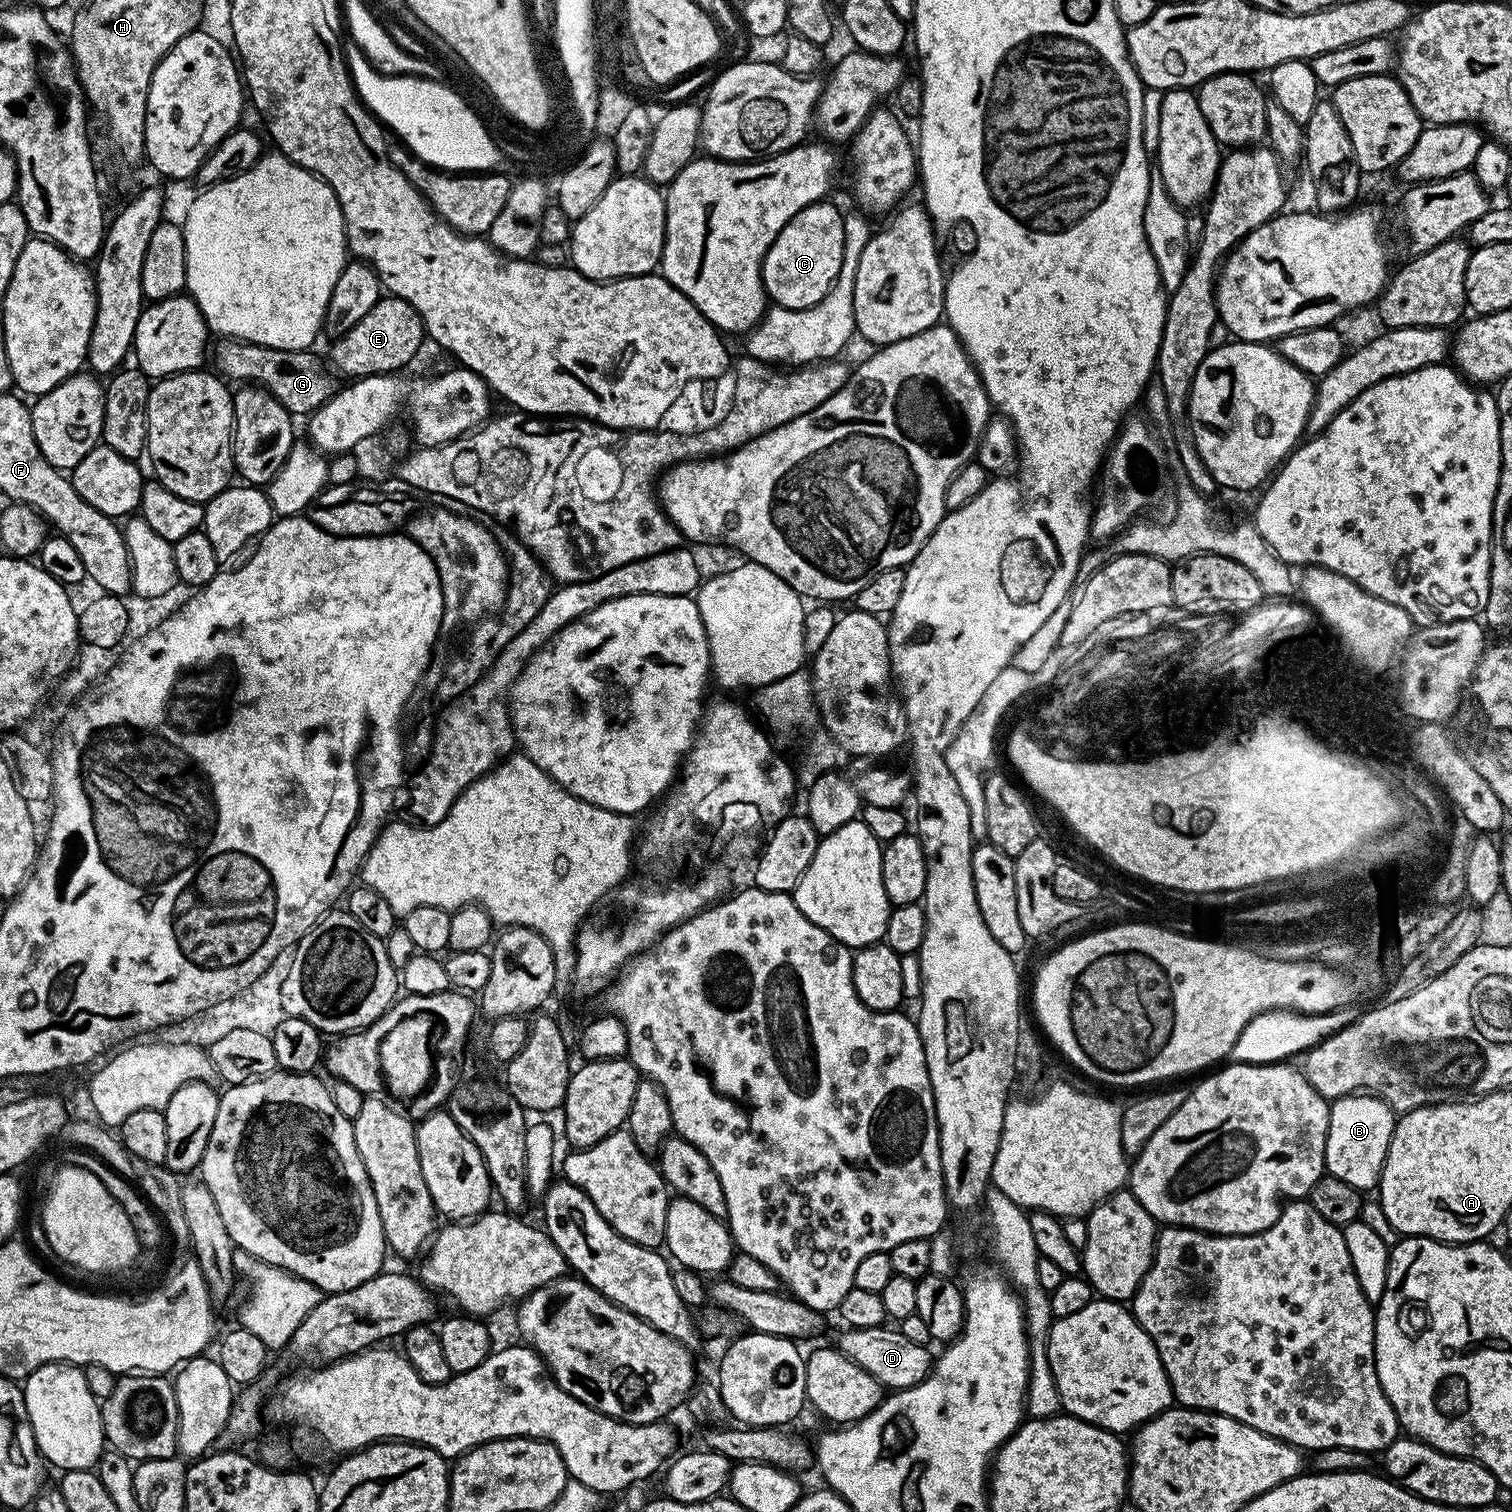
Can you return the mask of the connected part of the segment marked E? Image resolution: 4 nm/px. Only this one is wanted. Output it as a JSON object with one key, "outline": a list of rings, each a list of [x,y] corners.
{"outline":[[[388,294],[376,303],[374,310],[370,310],[366,318],[362,318],[362,322],[358,322],[358,326],[351,328],[333,344],[336,345],[332,348],[331,367],[341,377],[383,376],[404,370],[419,354],[420,347],[426,344],[426,333],[424,323],[414,306],[410,306],[402,298]]]}

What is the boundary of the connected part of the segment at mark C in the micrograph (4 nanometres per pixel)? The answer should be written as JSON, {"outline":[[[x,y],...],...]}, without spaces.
{"outline":[[[817,202],[803,208],[786,222],[770,250],[766,250],[760,277],[765,297],[777,308],[802,310],[822,302],[842,270],[845,213],[828,203]]]}

